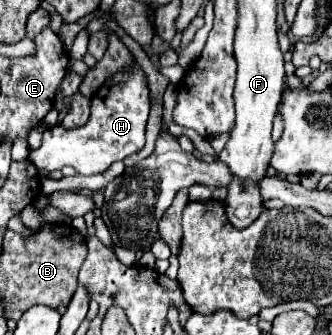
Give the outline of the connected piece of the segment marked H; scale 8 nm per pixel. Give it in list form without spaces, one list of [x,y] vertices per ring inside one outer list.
[[[139,65],[133,71],[123,71],[109,77],[103,87],[95,93],[89,121],[77,129],[65,129],[63,125],[47,127],[43,133],[43,145],[29,153],[31,163],[41,171],[61,169],[65,165],[73,167],[79,175],[103,173],[111,163],[125,159],[145,145],[145,125],[149,117],[151,101],[145,73]]]

